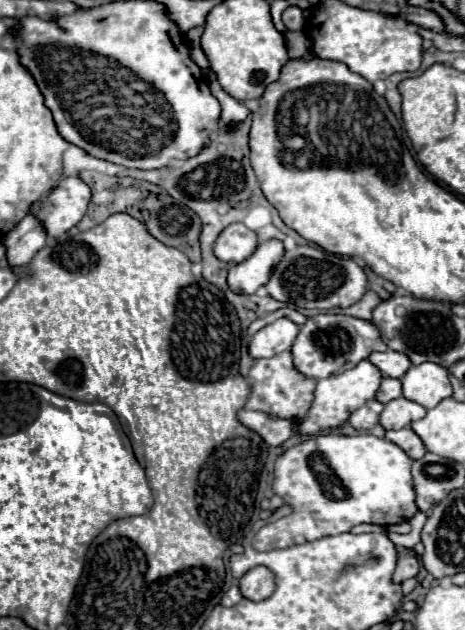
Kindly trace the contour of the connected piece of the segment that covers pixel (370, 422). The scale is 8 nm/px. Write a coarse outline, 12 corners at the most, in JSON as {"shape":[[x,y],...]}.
{"shape":[[365,403],[349,419],[353,429],[369,431],[379,423],[383,405]]}

